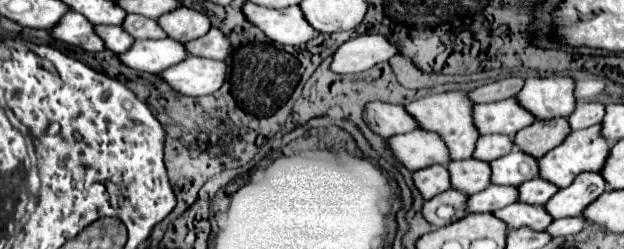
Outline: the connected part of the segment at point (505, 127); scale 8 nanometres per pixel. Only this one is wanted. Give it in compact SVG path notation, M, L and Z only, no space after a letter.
M517 98L477 104L473 116L479 134L509 134L509 136L515 136L521 128L527 128L537 120L517 102Z

